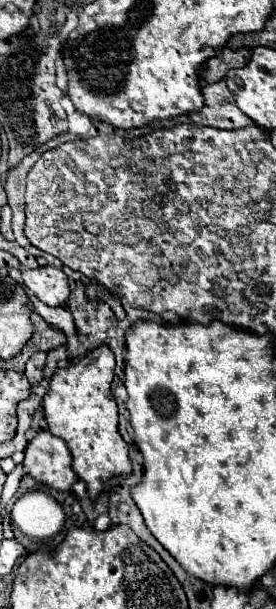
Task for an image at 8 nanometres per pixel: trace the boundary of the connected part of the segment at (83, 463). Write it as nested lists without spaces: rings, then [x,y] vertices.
[[[100,346],[84,358],[70,362],[66,368],[58,368],[50,380],[50,390],[44,396],[44,418],[48,430],[66,442],[74,458],[72,468],[86,484],[92,502],[96,502],[100,492],[104,492],[114,478],[132,474],[128,444],[118,432],[118,406],[110,392],[112,378],[114,354],[108,346]]]

